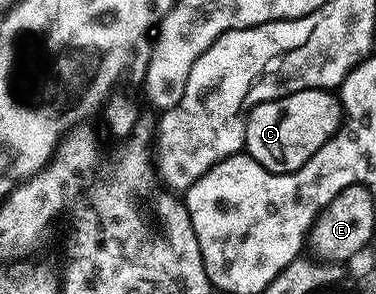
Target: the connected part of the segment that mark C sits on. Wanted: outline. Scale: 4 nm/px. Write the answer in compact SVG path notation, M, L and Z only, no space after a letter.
M305 89L278 97L274 101L259 103L245 117L245 147L244 152L263 166L269 173L294 173L323 147L341 128L343 110L341 102L330 90Z

